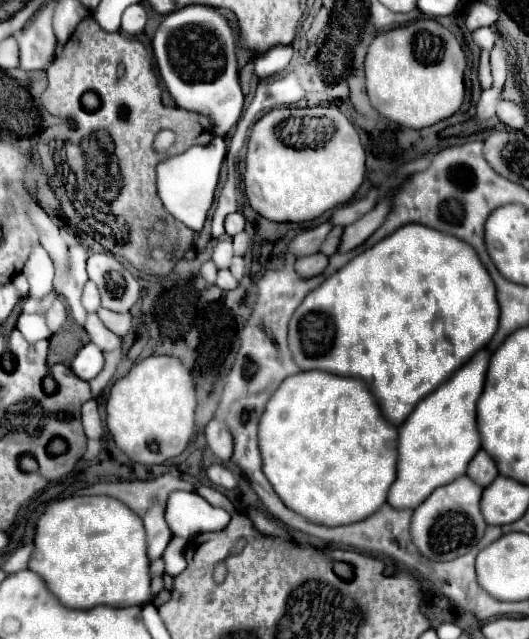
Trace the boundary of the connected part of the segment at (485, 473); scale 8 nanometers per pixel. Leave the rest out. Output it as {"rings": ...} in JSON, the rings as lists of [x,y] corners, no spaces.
{"rings":[[[480,449],[476,453],[476,457],[470,461],[468,477],[474,479],[482,487],[488,487],[498,477],[498,467],[496,467],[494,459],[490,459],[490,455],[484,449]]]}

